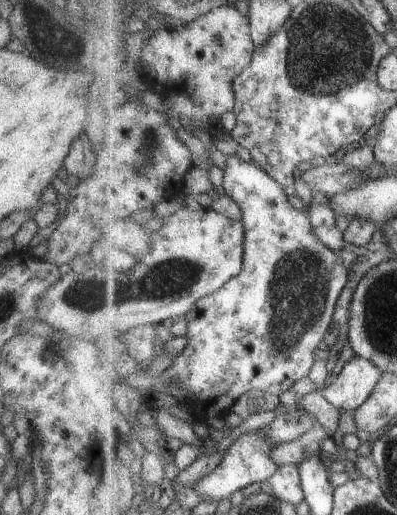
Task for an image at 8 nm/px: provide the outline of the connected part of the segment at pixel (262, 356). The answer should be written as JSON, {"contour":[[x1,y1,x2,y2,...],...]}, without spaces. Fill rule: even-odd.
{"contour":[[235,154,226,155,226,159,224,190,240,207,248,232,243,271,221,290,201,299,185,316,189,345,161,375,164,380,181,381,182,388,192,393,194,401,190,407,201,423,204,418,221,419,229,414,233,403,247,391,259,389,280,397,309,375,316,362,315,354,322,351,329,323,333,322,337,299,349,281,343,259,319,239,309,214,289,203,289,195,279,181,254,161,241,161]]}

